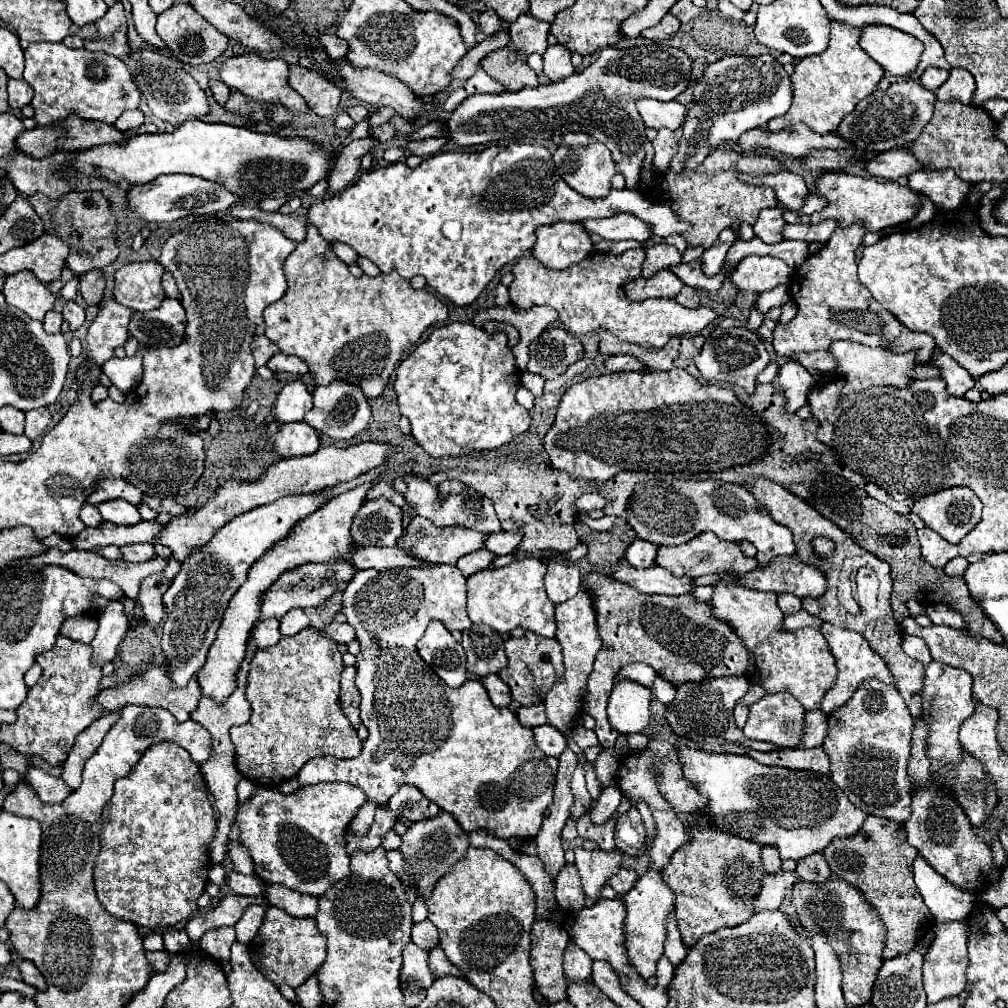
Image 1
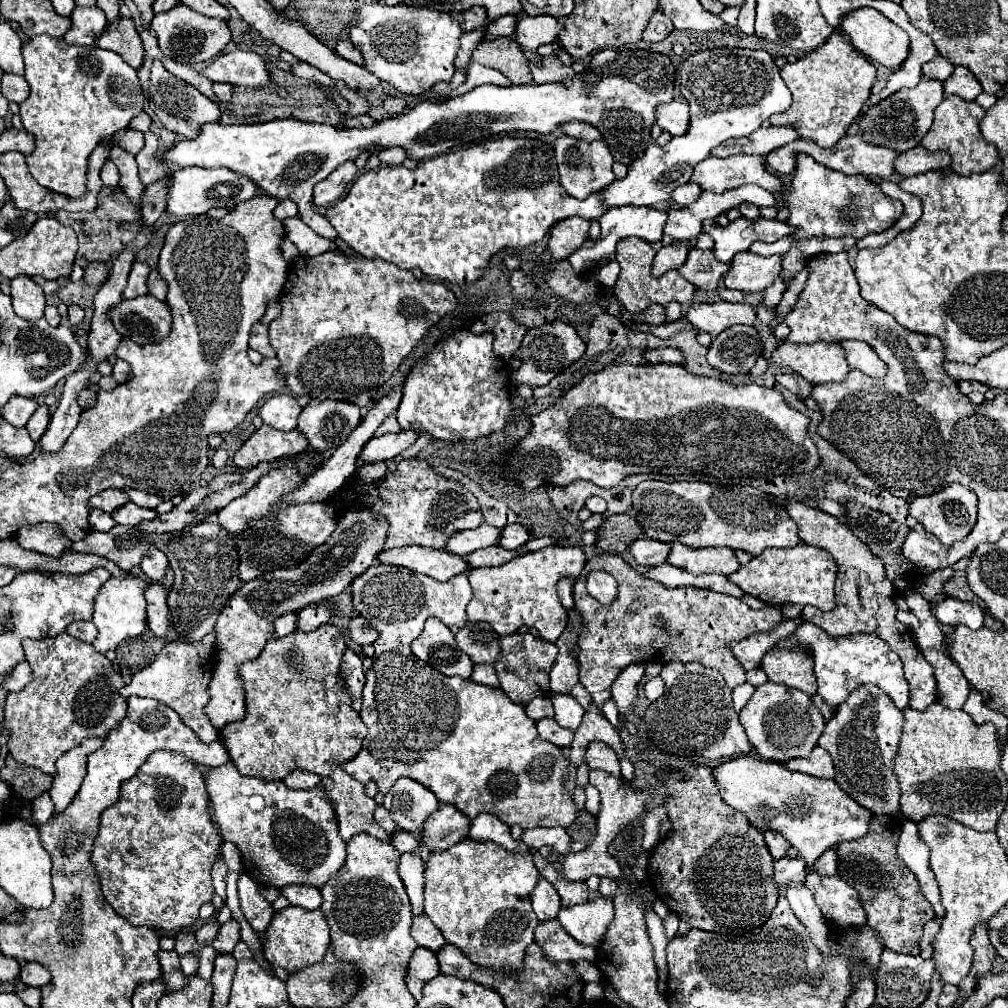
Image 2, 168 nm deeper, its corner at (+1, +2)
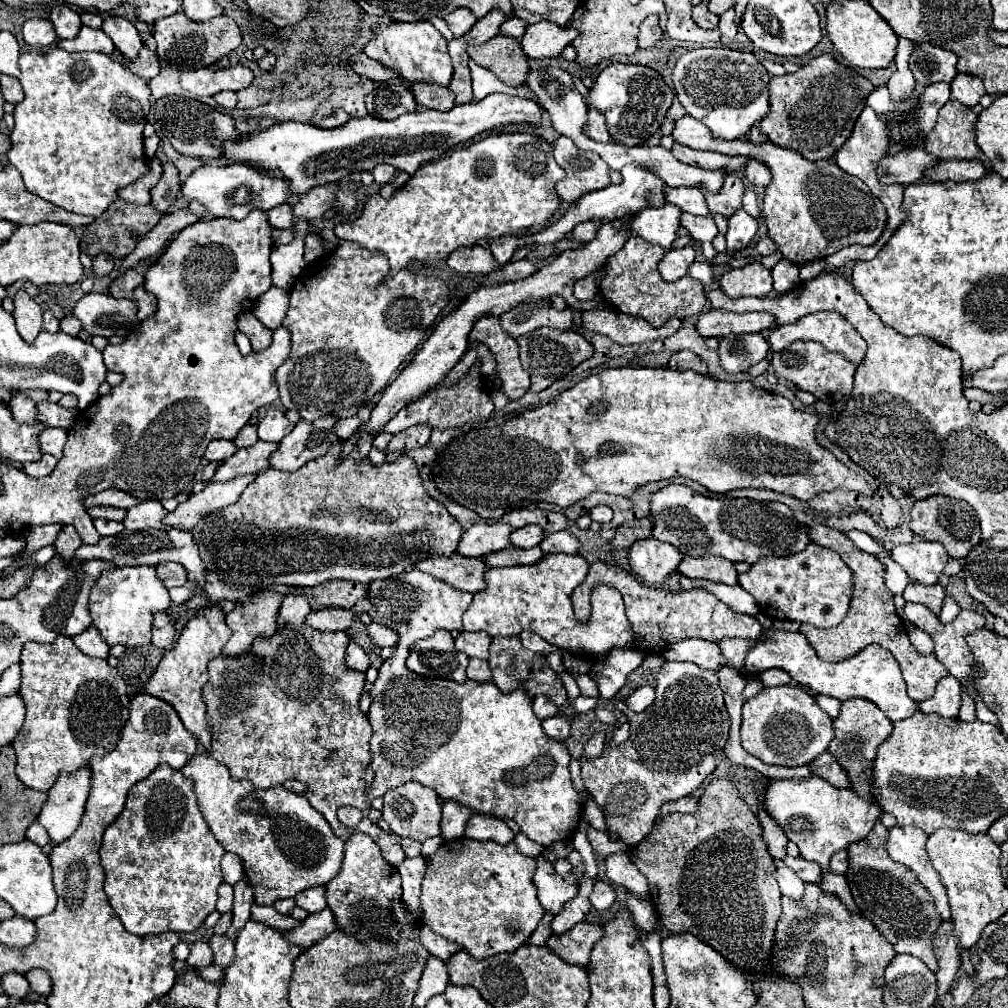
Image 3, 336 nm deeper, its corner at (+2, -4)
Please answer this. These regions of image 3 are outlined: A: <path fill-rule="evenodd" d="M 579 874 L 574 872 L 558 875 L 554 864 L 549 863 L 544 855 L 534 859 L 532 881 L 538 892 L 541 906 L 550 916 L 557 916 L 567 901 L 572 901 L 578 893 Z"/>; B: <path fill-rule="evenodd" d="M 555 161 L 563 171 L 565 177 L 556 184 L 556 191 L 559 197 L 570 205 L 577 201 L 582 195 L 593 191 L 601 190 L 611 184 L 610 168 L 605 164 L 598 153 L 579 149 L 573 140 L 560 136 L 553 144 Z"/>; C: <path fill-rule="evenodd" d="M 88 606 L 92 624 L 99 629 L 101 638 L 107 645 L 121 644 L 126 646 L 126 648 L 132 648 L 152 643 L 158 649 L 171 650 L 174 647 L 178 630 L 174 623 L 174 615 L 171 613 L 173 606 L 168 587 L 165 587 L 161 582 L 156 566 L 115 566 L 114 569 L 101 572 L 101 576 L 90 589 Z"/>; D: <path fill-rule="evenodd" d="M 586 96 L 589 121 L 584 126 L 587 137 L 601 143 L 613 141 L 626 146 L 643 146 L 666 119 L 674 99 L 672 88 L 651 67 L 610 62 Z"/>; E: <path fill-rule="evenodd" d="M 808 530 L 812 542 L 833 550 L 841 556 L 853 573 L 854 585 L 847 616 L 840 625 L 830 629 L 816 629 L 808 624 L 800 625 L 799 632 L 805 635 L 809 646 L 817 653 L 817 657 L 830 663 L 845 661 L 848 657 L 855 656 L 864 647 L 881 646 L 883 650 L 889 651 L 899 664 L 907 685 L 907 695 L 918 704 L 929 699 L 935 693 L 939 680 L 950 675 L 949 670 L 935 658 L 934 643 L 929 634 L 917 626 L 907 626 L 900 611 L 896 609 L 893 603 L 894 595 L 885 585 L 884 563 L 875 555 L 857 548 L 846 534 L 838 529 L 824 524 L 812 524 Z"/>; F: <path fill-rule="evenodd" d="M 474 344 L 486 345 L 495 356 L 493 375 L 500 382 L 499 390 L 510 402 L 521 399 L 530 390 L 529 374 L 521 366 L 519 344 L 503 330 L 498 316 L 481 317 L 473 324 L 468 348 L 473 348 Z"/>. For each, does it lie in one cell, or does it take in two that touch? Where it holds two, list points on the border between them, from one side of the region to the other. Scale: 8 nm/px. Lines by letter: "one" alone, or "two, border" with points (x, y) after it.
A: one
B: one
C: two, border (170, 613), (159, 611), (153, 616), (151, 624), (152, 642)
D: two, border (588, 106), (596, 108), (604, 117), (612, 140)
E: two, border (907, 626), (906, 632), (910, 643), (920, 653), (933, 654)
F: one

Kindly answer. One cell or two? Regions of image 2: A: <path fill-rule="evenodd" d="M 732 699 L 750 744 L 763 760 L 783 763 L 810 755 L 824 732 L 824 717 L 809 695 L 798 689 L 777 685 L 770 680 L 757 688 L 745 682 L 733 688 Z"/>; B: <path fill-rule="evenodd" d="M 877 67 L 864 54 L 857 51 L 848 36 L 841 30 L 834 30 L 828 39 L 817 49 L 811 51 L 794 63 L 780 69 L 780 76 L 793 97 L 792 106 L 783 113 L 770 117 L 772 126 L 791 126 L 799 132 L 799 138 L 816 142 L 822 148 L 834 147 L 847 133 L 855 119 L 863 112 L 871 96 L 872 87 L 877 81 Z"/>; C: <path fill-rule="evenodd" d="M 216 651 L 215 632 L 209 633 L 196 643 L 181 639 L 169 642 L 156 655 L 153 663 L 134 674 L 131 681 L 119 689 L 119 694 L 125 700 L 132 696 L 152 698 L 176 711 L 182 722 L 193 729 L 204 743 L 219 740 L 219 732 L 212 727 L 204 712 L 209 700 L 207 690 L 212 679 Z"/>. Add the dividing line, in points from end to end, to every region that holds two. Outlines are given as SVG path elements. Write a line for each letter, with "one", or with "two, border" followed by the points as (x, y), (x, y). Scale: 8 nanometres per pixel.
A: two, border (755, 688), (739, 711), (739, 714)
B: one
C: one

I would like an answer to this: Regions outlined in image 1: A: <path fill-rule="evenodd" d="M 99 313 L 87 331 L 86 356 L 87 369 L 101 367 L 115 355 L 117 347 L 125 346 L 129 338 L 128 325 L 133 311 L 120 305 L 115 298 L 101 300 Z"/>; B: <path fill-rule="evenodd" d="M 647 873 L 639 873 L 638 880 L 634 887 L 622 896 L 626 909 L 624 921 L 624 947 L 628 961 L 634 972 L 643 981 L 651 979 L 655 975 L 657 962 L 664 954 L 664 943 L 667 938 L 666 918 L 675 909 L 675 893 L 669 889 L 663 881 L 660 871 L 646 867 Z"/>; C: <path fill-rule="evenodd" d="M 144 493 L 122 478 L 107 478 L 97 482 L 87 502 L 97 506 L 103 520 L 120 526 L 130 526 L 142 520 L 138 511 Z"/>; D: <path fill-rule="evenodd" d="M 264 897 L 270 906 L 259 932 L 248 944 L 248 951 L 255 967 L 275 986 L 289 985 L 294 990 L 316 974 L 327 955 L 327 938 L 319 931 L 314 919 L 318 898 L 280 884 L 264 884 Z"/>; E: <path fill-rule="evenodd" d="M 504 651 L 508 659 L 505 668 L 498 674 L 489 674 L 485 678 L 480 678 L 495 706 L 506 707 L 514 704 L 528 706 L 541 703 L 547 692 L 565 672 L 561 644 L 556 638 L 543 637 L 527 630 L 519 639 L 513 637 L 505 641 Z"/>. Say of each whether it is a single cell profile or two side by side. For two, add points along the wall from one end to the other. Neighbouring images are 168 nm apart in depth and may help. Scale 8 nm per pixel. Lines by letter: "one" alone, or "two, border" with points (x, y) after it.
A: one
B: one
C: two, border (96, 505), (106, 500), (123, 498), (137, 506)
D: two, border (270, 906), (277, 906), (293, 916), (313, 917)
E: two, border (498, 674), (508, 686), (511, 700), (514, 703)

